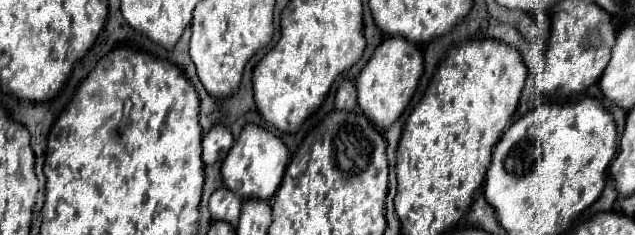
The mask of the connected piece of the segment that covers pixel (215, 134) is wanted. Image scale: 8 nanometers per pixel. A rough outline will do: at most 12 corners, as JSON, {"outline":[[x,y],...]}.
{"outline":[[215,125],[203,135],[201,161],[223,161],[233,145],[227,127]]}

